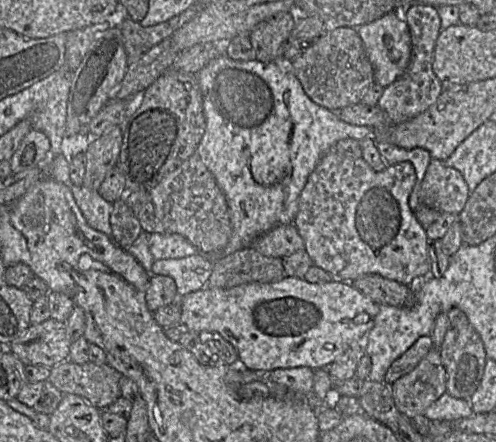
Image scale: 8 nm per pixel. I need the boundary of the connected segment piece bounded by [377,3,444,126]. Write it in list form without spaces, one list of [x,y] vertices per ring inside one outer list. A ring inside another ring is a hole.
[[[413,3],[403,12],[411,35],[412,53],[405,72],[384,89],[378,106],[386,113],[389,126],[395,126],[426,111],[444,90],[432,69],[436,40],[441,32],[441,20],[437,8]]]

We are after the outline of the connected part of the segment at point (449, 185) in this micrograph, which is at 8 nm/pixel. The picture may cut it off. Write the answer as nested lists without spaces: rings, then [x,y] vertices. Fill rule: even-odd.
[[[431,159],[420,186],[419,199],[424,206],[440,213],[459,216],[470,192],[462,175],[442,161]]]

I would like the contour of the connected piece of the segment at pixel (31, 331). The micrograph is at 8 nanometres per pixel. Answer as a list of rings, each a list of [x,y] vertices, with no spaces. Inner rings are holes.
[[[50,318],[31,325],[9,345],[9,350],[25,366],[43,365],[53,368],[69,359],[71,343],[67,323]]]

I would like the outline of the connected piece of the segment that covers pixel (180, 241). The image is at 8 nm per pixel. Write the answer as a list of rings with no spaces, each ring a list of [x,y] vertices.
[[[153,233],[148,243],[154,260],[178,259],[199,253],[197,248],[179,234]]]

